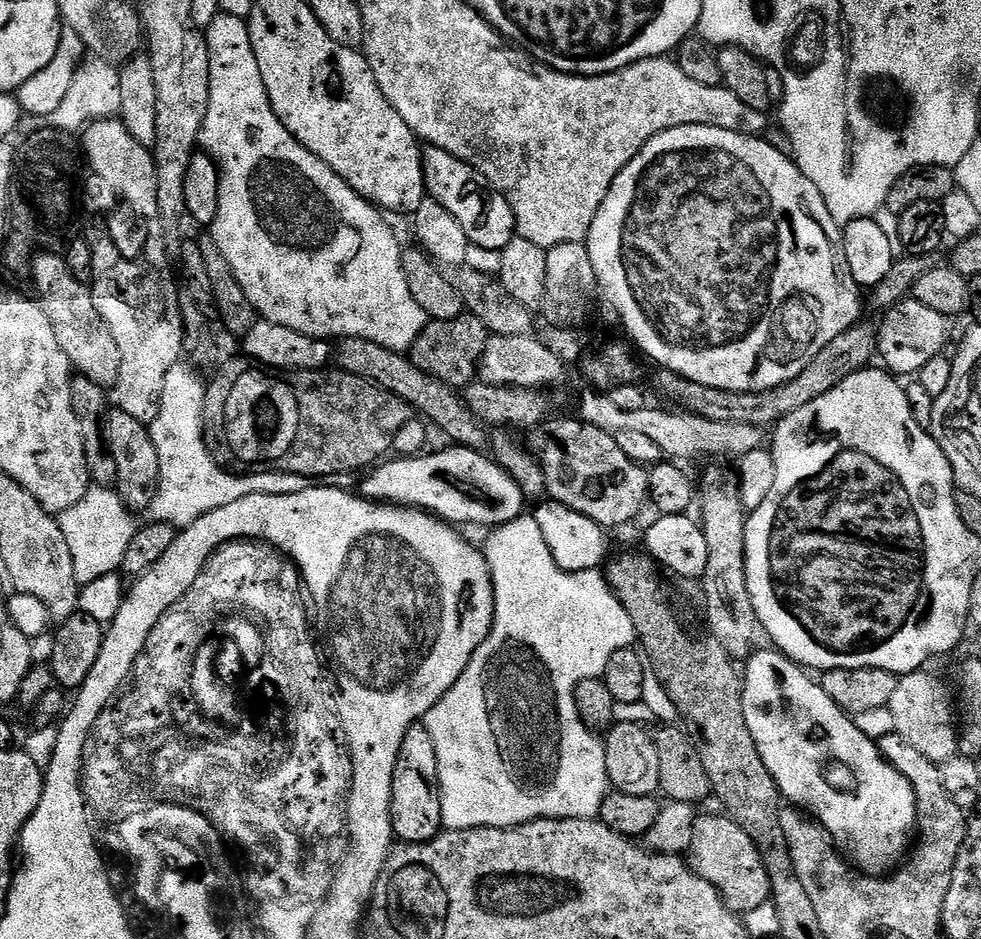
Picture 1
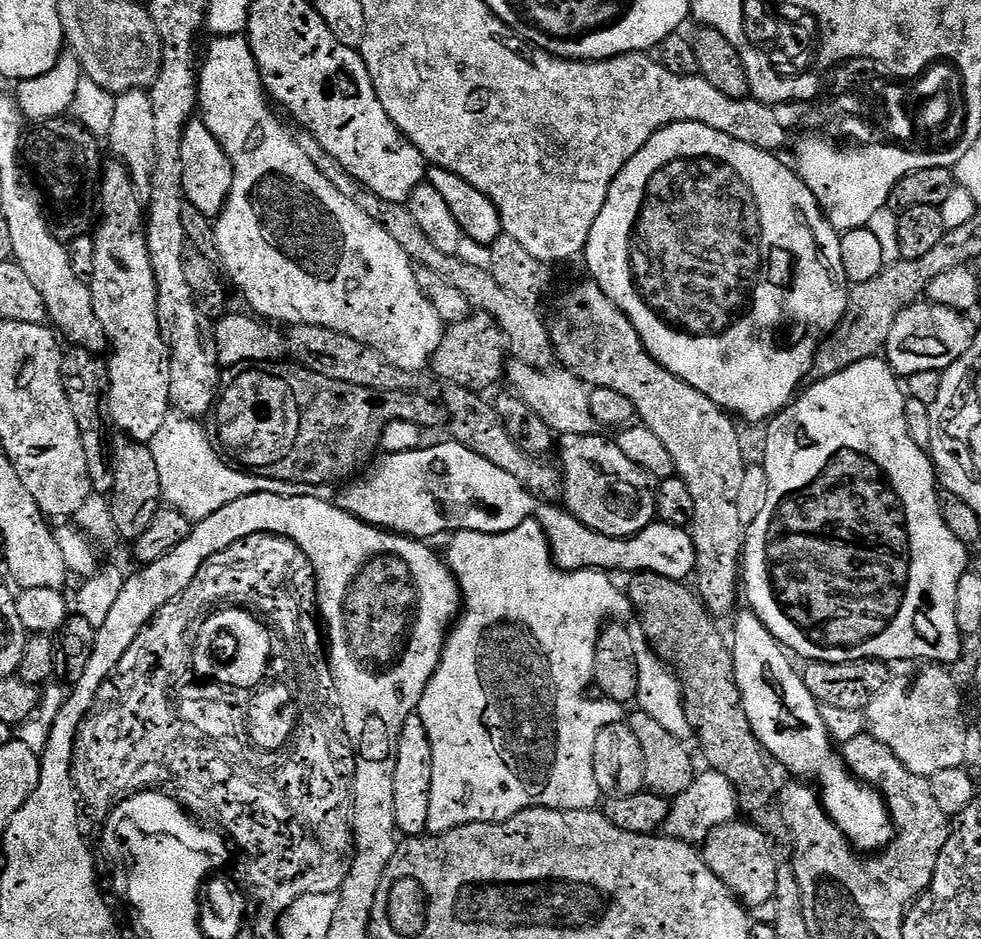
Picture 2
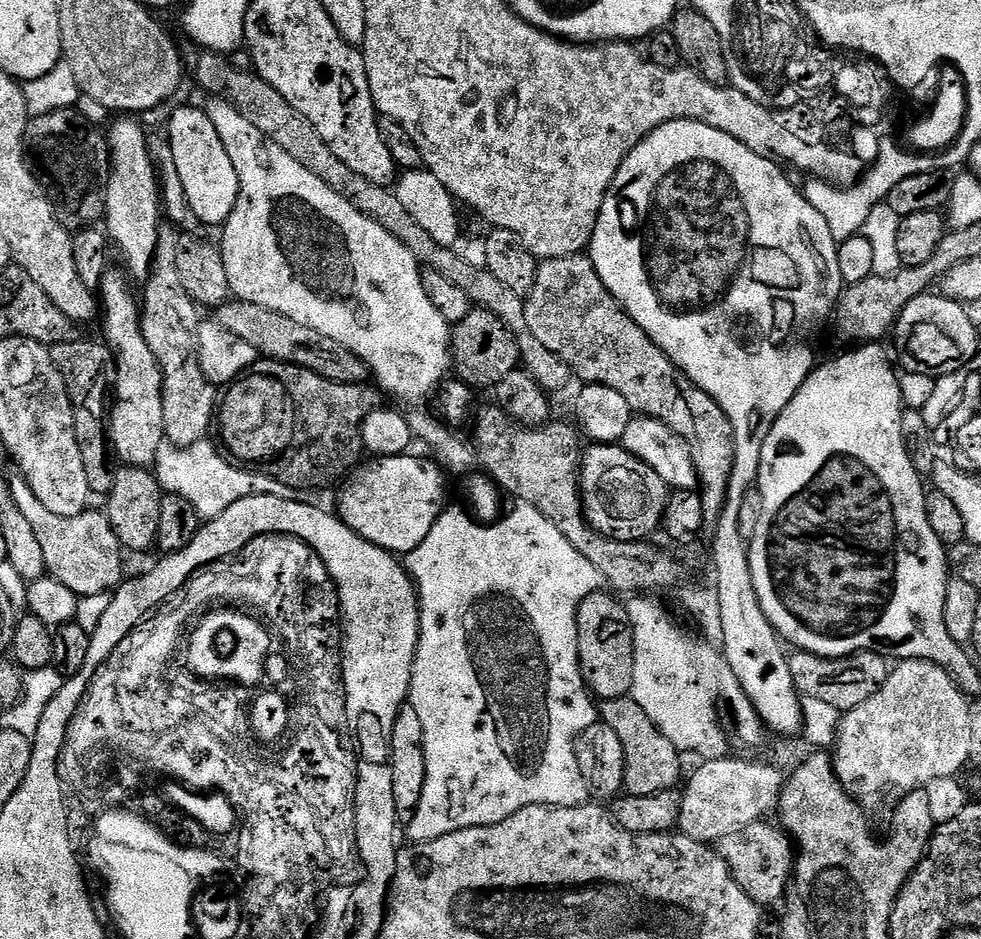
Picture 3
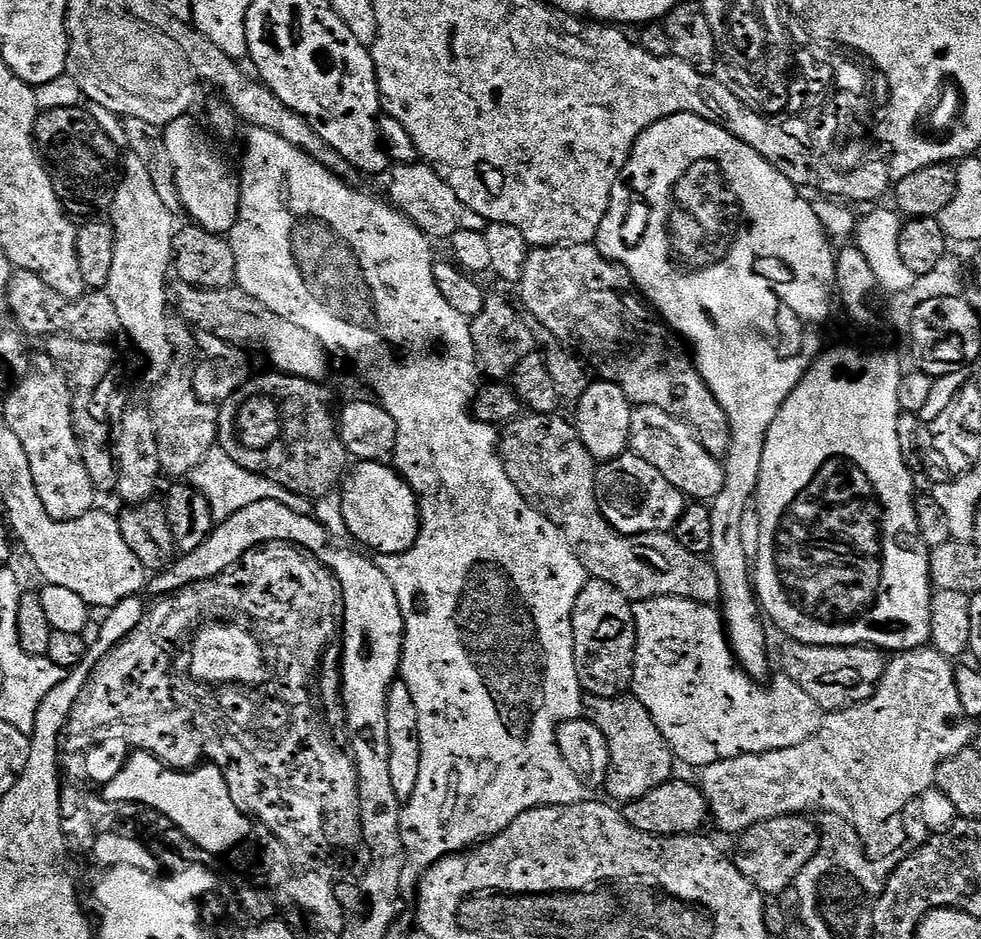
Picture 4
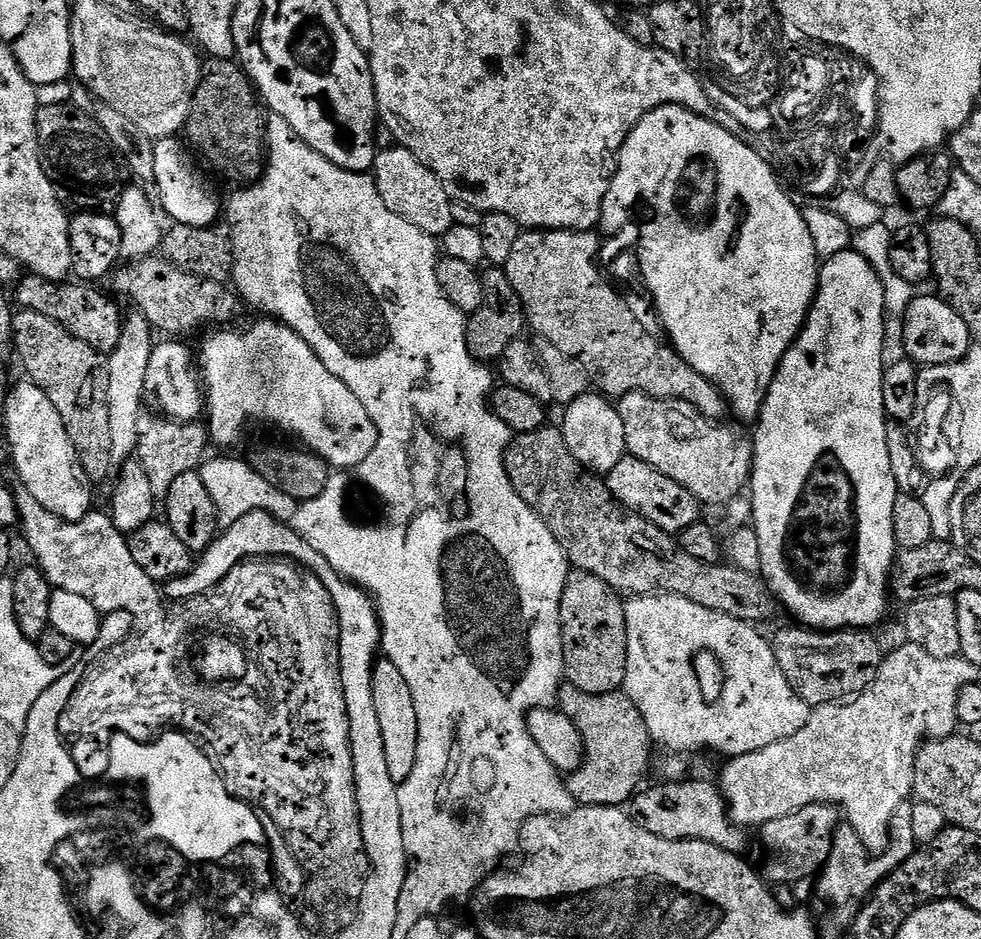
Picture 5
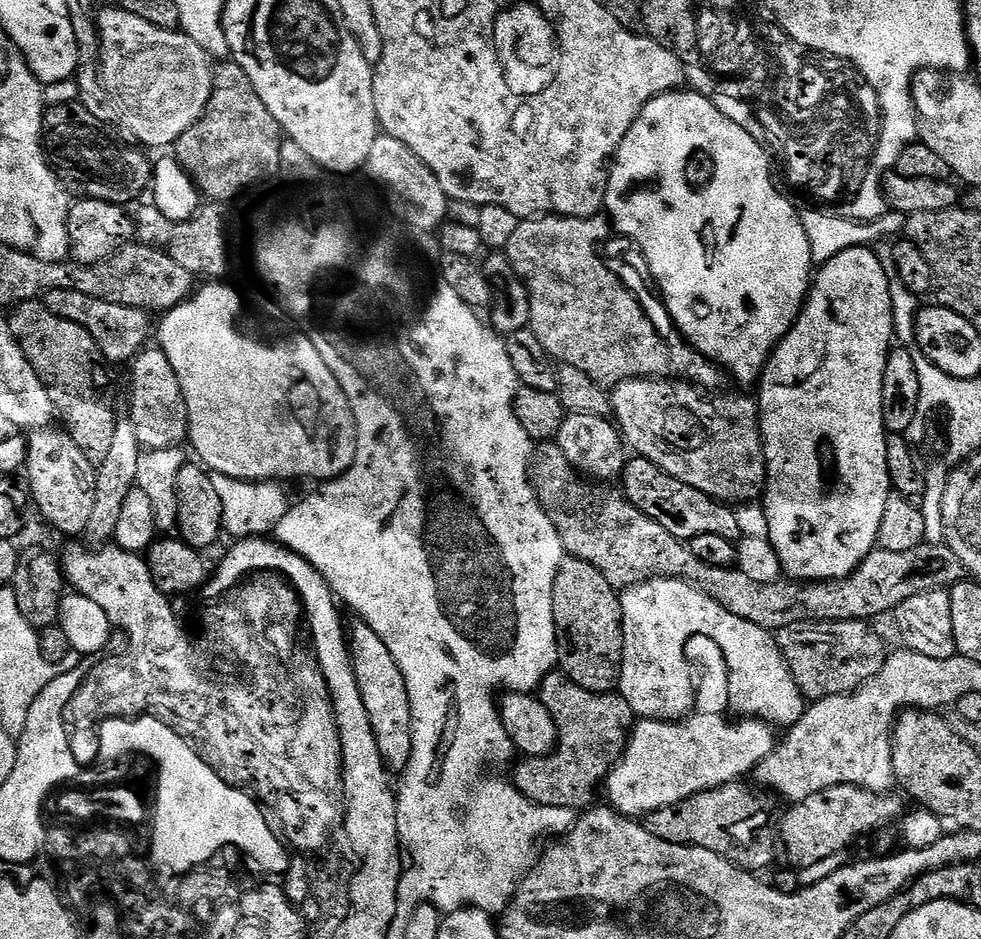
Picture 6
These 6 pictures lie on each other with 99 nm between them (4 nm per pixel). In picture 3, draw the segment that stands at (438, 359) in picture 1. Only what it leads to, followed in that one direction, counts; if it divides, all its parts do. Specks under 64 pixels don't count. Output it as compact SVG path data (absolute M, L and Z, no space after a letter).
M473 307L472 312L452 328L452 363L455 375L469 388L492 390L521 363L520 341L516 339L516 333L502 322L502 318L485 308Z

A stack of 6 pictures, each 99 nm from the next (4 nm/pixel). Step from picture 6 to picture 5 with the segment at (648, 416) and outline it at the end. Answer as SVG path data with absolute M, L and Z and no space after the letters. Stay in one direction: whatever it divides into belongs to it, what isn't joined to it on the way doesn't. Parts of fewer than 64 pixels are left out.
M640 392L619 397L618 409L625 426L627 451L642 462L654 466L654 470L666 474L666 478L674 478L678 486L686 486L686 490L690 490L690 494L694 494L701 505L728 504L743 488L745 491L749 487L752 479L753 441L720 424L724 422L703 416L694 410L694 406L681 400L656 400L653 396L643 396Z

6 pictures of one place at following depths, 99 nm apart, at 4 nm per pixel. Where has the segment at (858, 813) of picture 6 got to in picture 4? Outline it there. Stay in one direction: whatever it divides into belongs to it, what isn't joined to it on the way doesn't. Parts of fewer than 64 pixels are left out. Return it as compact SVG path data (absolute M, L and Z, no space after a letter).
M804 814L775 816L766 822L758 822L739 833L734 851L736 868L758 891L768 898L776 898L793 887L798 874L814 858L820 848L820 829L808 821Z

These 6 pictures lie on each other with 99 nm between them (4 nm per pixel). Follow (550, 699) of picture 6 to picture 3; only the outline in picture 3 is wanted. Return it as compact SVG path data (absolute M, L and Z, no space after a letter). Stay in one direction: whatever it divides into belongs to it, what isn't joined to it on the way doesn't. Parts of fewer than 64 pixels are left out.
M631 695L603 701L599 705L598 716L622 741L622 748L626 754L624 792L627 795L658 794L662 790L676 788L681 783L682 754L674 746L674 742L670 742L670 738L666 738L666 734L662 734L662 730L654 726L654 722L650 722L646 710L642 710L642 706L638 706L638 702L634 702Z

